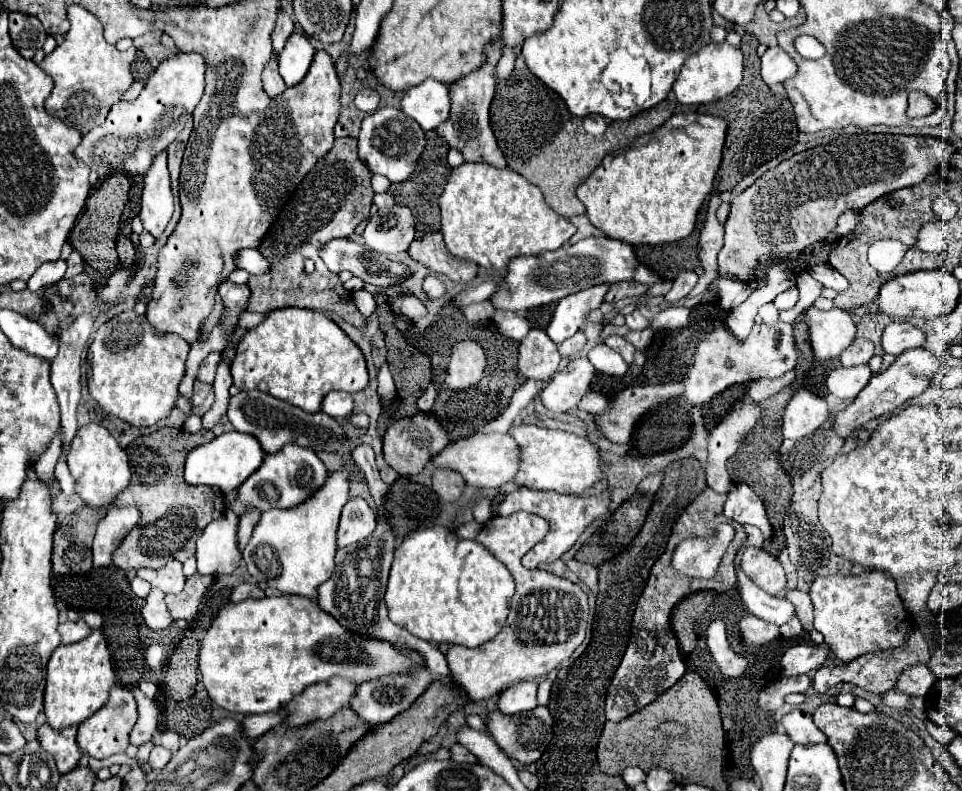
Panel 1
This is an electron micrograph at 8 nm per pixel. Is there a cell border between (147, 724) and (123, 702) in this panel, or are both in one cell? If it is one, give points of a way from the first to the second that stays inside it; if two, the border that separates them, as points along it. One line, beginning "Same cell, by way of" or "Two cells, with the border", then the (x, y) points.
Two cells, with the border (130, 743), (131, 730), (133, 730), (138, 720), (138, 706), (134, 697), (134, 692), (132, 691), (132, 687)

